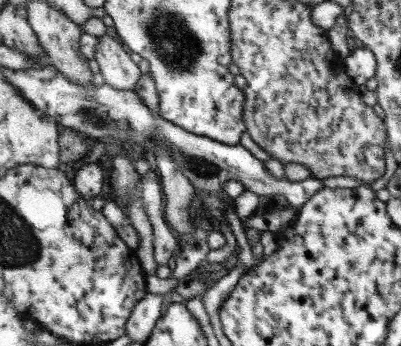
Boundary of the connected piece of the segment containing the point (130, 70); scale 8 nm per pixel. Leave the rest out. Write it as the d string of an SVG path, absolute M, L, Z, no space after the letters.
M100 37L95 54L104 83L117 89L134 89L141 79L139 65L123 49L123 43L117 43L113 37Z

